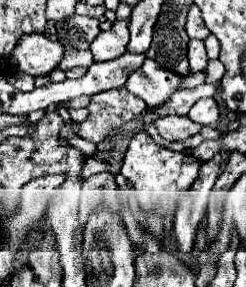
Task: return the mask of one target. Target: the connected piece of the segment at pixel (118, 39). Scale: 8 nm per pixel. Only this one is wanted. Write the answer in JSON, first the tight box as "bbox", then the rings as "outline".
{"bbox":[90,19,128,61],"outline":[[[128,19],[114,21],[110,31],[104,31],[90,45],[94,61],[110,61],[126,53],[128,45]]]}

